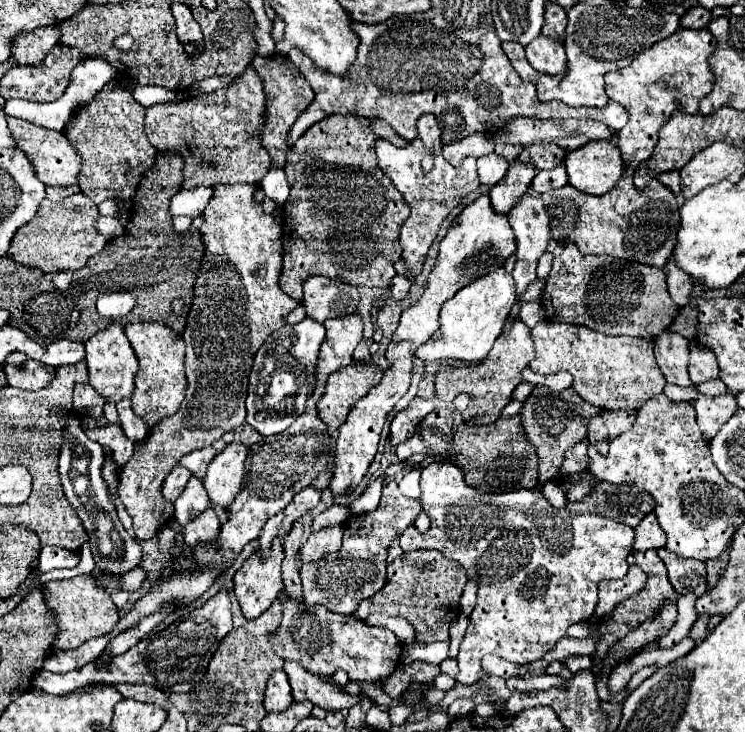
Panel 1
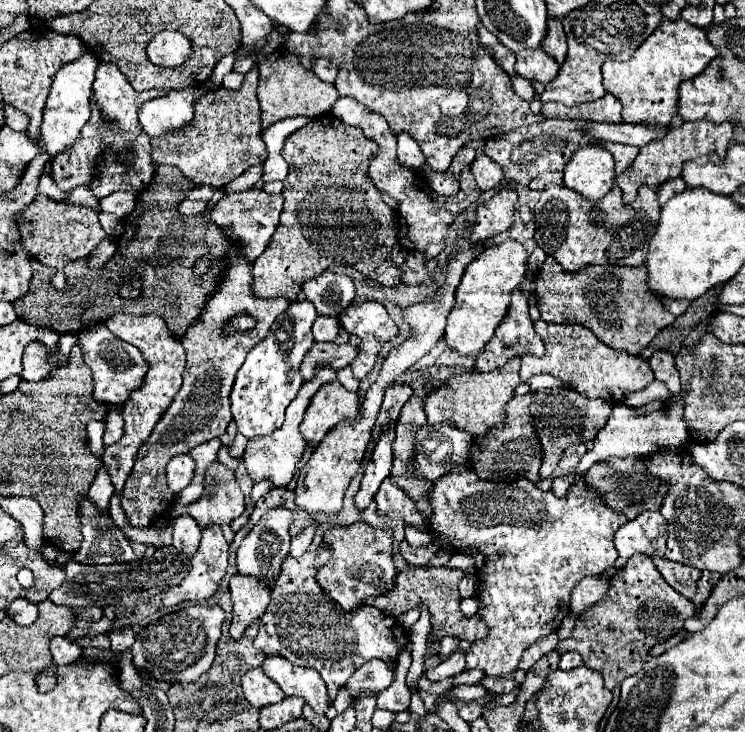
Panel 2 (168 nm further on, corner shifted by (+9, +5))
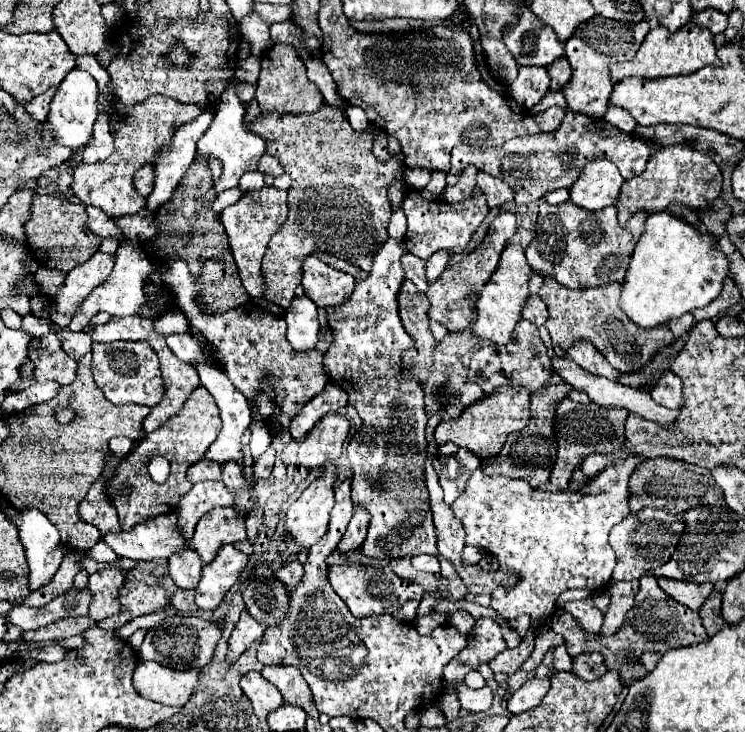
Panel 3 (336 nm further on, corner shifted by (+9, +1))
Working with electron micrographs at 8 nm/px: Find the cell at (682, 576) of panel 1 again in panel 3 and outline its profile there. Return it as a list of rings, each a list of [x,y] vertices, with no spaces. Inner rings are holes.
[[[658,578],[658,586],[674,600],[688,606],[690,610],[698,610],[714,588],[712,584],[696,584],[696,582],[672,580],[672,578]]]

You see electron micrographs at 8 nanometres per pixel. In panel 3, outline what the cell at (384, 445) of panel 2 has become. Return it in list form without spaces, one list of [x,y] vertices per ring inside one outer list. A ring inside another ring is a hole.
[[[356,506],[354,508],[354,516],[338,544],[338,552],[350,552],[354,548],[360,548],[360,544],[364,542],[366,538],[366,530],[368,530],[368,524],[370,524],[370,514],[364,506]]]

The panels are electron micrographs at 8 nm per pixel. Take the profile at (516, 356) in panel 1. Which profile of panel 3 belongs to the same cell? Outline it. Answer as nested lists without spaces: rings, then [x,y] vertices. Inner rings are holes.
[[[510,386],[496,388],[496,392],[486,394],[484,398],[480,398],[480,402],[464,408],[464,412],[460,416],[450,418],[450,422],[438,424],[438,428],[434,432],[434,440],[436,440],[436,444],[454,442],[458,446],[472,450],[480,458],[496,456],[502,450],[508,434],[522,430],[528,424],[528,418],[530,418],[528,404],[530,404],[528,388],[510,388]]]

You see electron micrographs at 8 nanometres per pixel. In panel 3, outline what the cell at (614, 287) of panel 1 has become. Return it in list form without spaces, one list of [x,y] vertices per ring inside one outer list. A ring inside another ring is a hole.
[[[544,276],[544,284],[538,296],[548,306],[548,320],[544,326],[550,332],[552,346],[568,348],[576,340],[588,340],[606,356],[606,360],[616,370],[620,372],[640,370],[660,348],[668,346],[674,340],[674,336],[666,324],[654,328],[640,328],[632,320],[628,320],[626,312],[618,304],[620,294],[622,294],[622,282],[612,282],[584,290],[568,290],[562,284],[558,284],[552,276]]]

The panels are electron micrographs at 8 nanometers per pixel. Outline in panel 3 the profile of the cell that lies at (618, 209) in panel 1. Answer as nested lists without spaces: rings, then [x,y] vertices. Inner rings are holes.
[[[542,202],[536,222],[536,236],[526,248],[528,264],[538,274],[552,276],[566,288],[590,288],[610,282],[622,282],[640,234],[644,234],[648,214],[644,210],[636,212],[624,228],[620,228],[616,216],[616,206],[608,206],[600,212],[588,212],[572,202],[564,202],[558,206]]]

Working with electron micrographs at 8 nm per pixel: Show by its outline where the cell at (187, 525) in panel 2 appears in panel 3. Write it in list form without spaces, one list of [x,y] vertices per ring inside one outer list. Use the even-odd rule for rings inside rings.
[[[186,544],[180,552],[172,554],[168,558],[170,566],[170,576],[178,588],[194,588],[200,580],[200,570],[202,570],[202,560],[192,548],[192,544]]]

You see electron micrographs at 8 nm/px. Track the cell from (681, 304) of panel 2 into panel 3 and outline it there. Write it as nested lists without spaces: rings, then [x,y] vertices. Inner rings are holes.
[[[688,312],[688,314],[680,316],[680,318],[670,320],[670,322],[668,322],[668,328],[672,330],[674,338],[678,338],[678,336],[682,336],[684,332],[688,332],[688,330],[692,328],[692,324],[694,324],[694,316],[692,316],[692,312]]]

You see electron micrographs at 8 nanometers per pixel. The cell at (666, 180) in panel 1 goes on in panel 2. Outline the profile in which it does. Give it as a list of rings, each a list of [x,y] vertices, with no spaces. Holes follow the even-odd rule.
[[[676,178],[676,180],[668,180],[668,182],[664,182],[664,184],[658,188],[658,200],[660,200],[660,204],[666,204],[672,196],[684,192],[686,188],[688,188],[688,186],[682,182],[682,178]]]

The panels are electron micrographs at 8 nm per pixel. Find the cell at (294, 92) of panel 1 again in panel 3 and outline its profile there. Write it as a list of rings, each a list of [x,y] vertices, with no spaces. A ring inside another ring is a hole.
[[[274,44],[264,56],[262,56],[262,68],[258,76],[258,88],[256,88],[256,100],[260,104],[262,116],[268,114],[312,114],[322,108],[324,96],[306,78],[306,68],[294,46],[290,44]]]

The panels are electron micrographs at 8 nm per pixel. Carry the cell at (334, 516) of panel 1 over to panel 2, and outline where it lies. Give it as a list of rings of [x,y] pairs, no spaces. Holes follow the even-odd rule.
[[[310,526],[310,528],[302,530],[298,536],[292,538],[292,546],[290,546],[290,556],[292,558],[298,558],[302,552],[306,552],[306,548],[310,546],[310,542],[314,538],[314,532],[316,532],[316,526]]]

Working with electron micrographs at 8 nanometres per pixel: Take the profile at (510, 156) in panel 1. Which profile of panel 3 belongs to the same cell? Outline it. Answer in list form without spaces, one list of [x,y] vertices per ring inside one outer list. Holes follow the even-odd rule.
[[[432,170],[432,178],[430,182],[426,184],[426,188],[420,190],[420,194],[424,198],[438,198],[438,194],[444,190],[446,186],[446,172],[440,172],[440,170]]]

